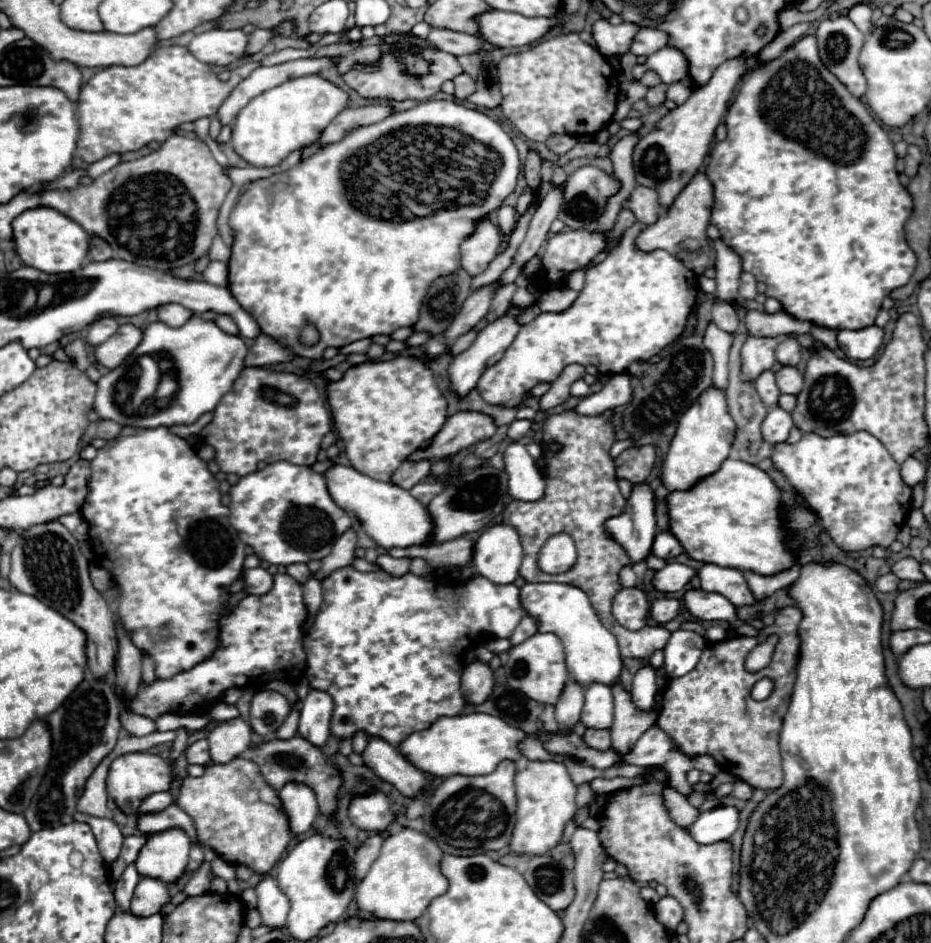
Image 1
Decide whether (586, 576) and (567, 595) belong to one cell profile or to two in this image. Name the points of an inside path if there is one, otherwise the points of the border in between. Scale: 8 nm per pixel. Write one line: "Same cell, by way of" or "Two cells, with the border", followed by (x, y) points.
Two cells, with the border (526, 583), (558, 582), (576, 586), (583, 590), (589, 597), (603, 626), (610, 630), (611, 634), (615, 635), (621, 654)

